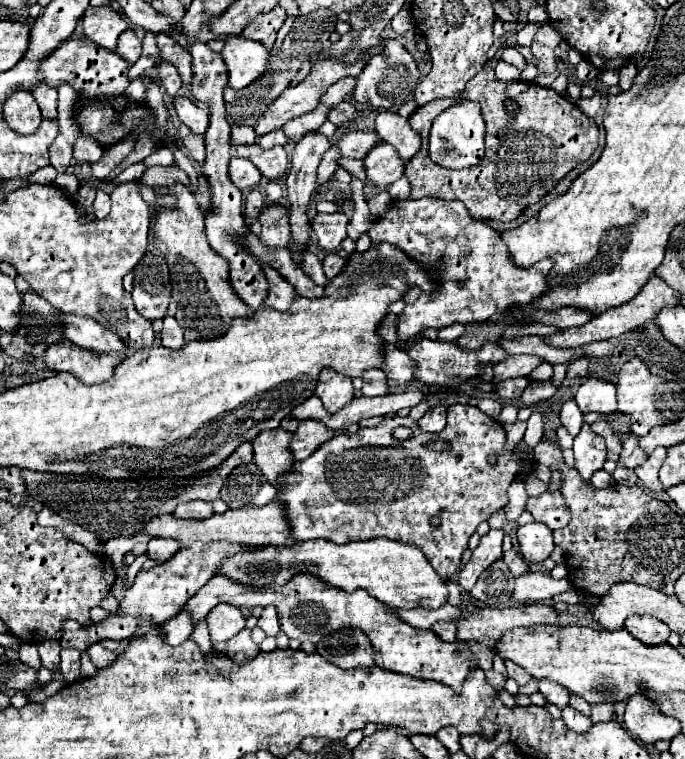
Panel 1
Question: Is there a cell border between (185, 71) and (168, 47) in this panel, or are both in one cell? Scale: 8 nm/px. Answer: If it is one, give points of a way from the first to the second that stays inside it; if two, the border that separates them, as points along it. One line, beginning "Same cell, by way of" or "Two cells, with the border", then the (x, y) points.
Same cell, by way of (174, 60)

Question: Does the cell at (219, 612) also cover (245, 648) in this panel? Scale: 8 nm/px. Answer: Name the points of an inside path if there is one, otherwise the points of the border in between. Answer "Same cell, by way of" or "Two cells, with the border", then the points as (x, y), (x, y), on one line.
Two cells, with the border (213, 643), (228, 641), (230, 638), (236, 637), (236, 634), (239, 634), (242, 630), (245, 630), (247, 628)

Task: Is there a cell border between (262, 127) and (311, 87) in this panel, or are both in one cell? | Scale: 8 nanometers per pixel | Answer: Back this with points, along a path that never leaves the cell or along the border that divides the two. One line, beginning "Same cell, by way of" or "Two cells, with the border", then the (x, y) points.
Same cell, by way of (280, 110)

